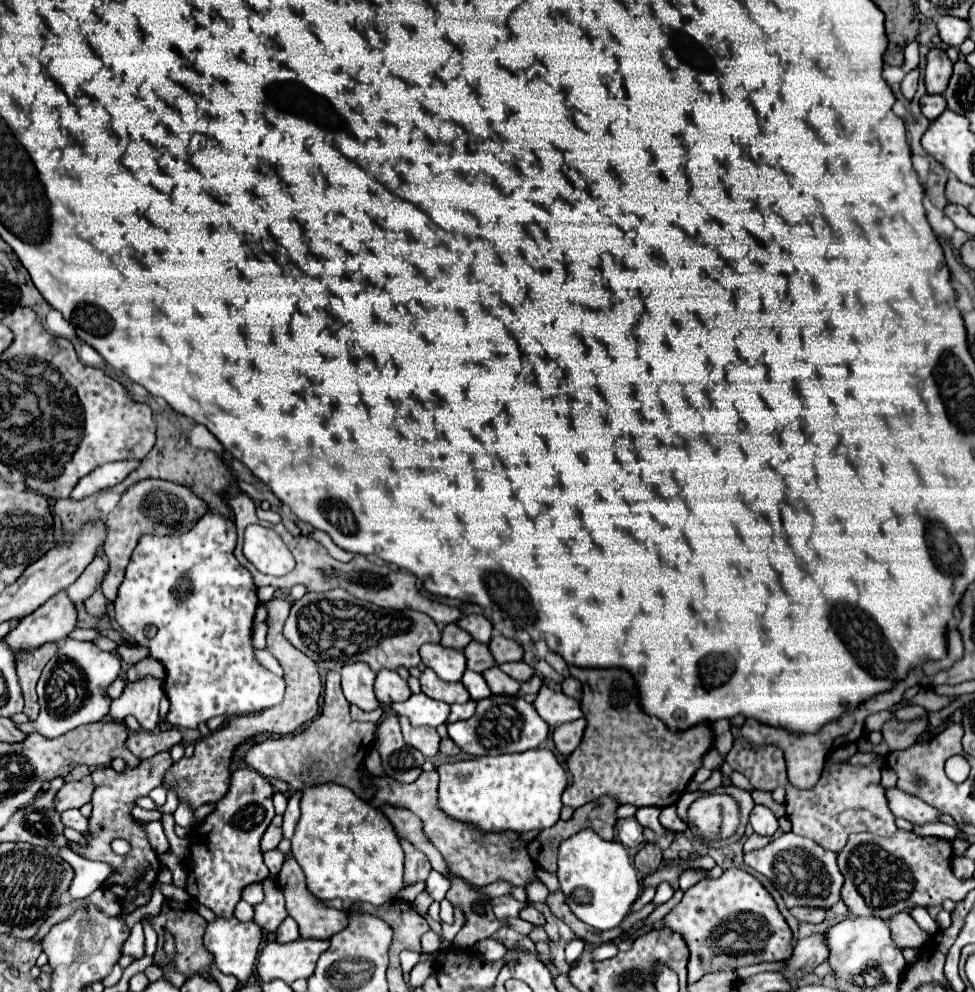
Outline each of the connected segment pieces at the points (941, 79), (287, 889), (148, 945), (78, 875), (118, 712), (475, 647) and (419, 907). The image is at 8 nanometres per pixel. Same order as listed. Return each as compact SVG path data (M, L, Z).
M931 48L925 66L925 86L929 94L943 94L953 74L953 62L939 48Z
M289 856L279 872L279 886L285 894L285 902L287 902L287 912L291 918L295 918L295 922L299 924L299 932L301 932L301 938L317 938L317 940L327 940L331 938L333 934L341 932L347 928L347 916L345 912L341 910L335 910L335 908L327 908L321 900L317 900L305 886L305 876L303 876L303 870L301 866Z
M147 916L143 918L143 930L145 930L145 952L147 954L153 954L155 952L155 946L157 946L157 932L147 922Z
M59 850L59 854L63 854L63 860L67 860L75 870L75 878L69 888L71 898L87 898L93 890L101 888L103 882L111 874L115 874L113 866L109 866L105 862L87 860L87 858L75 854L73 850Z
M145 676L137 682L127 682L123 694L111 702L111 718L121 722L133 714L143 730L153 730L159 724L159 702L165 696L163 682Z
M473 640L465 646L463 652L467 656L467 668L471 668L473 672L485 672L487 668L495 666L495 660L493 660L487 644L481 644L481 642Z
M424 890L417 896L416 900L413 903L413 907L418 914L424 916L425 913L428 911L429 905L431 905L432 902L433 899Z

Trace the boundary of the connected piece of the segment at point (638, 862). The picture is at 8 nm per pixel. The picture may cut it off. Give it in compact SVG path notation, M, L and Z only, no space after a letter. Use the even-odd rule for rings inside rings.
M645 844L635 856L635 866L659 866L661 860L663 850L657 848L657 844Z

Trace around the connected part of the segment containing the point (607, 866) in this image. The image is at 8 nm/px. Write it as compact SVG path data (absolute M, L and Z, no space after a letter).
M583 830L559 846L557 878L571 912L597 930L621 926L633 902L641 896L637 870L631 866L623 844L601 840L593 830Z

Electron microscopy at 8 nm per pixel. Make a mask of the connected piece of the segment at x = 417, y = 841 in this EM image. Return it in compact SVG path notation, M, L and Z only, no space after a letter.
M381 806L381 812L391 820L391 824L395 826L395 832L399 834L399 838L407 838L411 840L411 844L415 844L415 848L419 848L431 862L431 866L445 874L445 862L439 854L439 850L429 842L429 838L423 832L423 822L409 812L407 808L397 808L397 806Z

